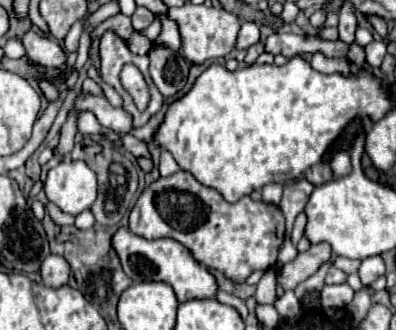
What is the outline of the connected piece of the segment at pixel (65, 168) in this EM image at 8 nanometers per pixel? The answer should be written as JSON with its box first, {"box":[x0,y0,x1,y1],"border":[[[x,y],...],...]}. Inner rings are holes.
{"box":[45,161,97,215],"border":[[[61,161],[47,173],[45,195],[63,213],[79,215],[95,201],[97,175],[85,161]]]}

